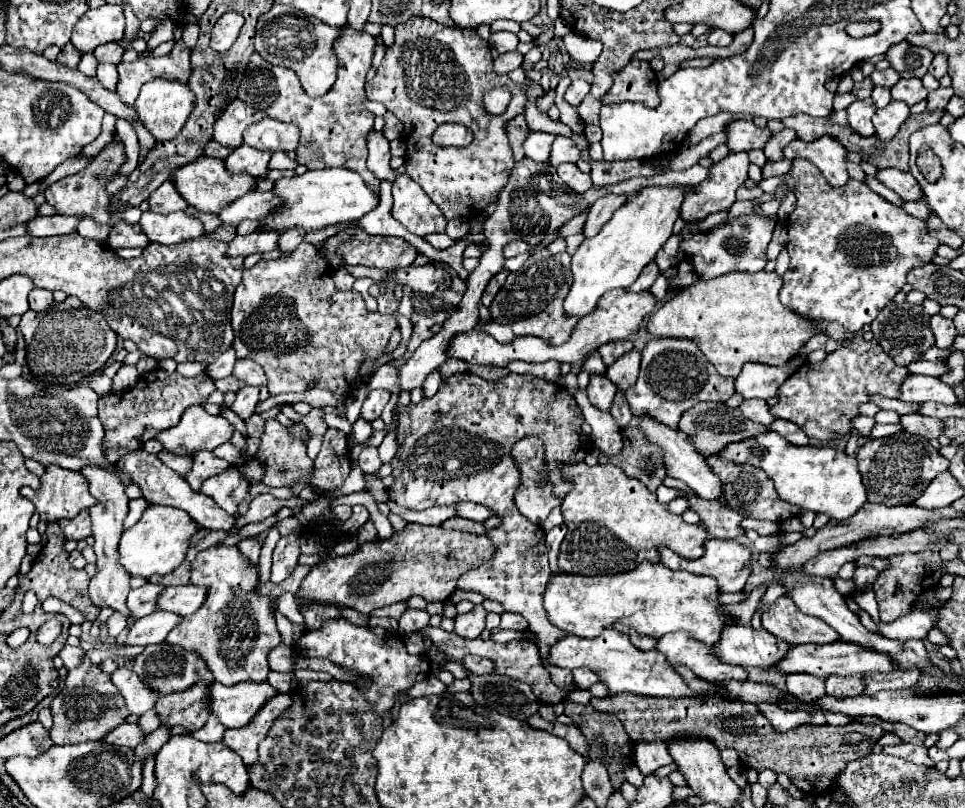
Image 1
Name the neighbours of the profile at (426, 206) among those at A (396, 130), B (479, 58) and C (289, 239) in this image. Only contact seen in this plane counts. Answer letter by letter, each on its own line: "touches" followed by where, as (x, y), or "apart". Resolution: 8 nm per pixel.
A: apart
B: touches (427, 195)
C: apart

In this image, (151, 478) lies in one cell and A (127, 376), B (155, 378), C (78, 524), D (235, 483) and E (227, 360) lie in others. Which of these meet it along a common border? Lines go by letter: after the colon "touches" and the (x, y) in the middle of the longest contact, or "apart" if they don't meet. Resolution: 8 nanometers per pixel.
A: apart
B: touches (129, 453)
C: apart
D: touches (217, 503)
E: apart

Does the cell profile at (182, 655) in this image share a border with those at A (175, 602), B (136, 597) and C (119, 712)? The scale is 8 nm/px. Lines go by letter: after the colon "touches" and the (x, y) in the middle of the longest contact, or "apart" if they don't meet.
A: apart
B: apart
C: apart

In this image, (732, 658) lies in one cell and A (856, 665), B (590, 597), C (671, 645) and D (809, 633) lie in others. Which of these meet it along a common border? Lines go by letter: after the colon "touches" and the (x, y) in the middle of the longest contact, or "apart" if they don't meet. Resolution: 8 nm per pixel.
A: touches (783, 656)
B: touches (722, 631)
C: touches (725, 662)
D: touches (777, 636)

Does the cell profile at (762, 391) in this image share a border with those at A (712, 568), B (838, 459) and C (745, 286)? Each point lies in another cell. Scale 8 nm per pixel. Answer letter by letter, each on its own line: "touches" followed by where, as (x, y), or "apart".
A: apart
B: apart
C: touches (765, 363)

